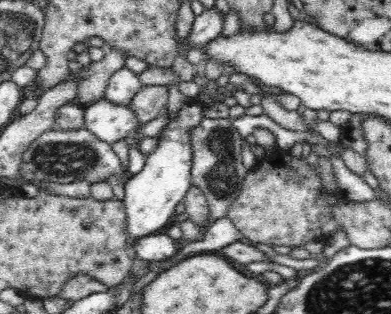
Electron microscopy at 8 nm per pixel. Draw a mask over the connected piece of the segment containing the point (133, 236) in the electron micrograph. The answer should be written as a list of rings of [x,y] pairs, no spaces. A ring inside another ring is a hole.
[[[198,98],[186,101],[176,120],[165,122],[165,129],[157,135],[158,149],[145,155],[144,168],[124,185],[128,244],[164,231],[175,220],[175,206],[181,203],[192,186],[190,180],[192,151],[190,131],[205,118],[204,105]]]

